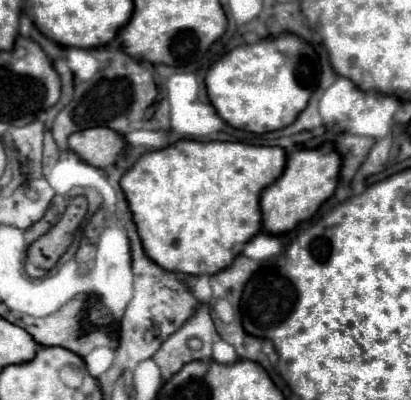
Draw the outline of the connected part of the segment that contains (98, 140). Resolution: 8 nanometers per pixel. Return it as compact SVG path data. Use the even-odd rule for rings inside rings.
M104 126L74 132L70 134L68 144L70 144L70 150L78 154L84 162L98 168L108 168L116 164L120 152L126 146L120 134Z

